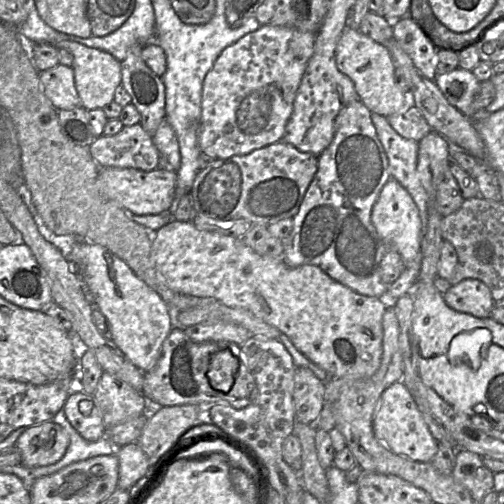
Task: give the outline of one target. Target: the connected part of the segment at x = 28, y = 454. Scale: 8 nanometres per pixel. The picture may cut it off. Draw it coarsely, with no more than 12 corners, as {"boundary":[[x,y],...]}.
{"boundary":[[50,420],[27,427],[15,446],[21,465],[63,457],[69,435]]}

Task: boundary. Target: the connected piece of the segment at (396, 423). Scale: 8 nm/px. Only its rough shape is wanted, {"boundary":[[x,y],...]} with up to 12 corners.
{"boundary":[[402,381],[381,395],[373,417],[379,442],[416,462],[438,451]]}

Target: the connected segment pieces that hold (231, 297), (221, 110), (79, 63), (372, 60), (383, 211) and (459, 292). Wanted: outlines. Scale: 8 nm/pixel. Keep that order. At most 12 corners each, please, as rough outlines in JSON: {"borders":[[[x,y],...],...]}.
{"borders":[[[171,220],[173,291],[251,312],[331,378],[371,377],[388,305]],[[261,25],[203,82],[203,153],[282,141],[316,34]],[[78,42],[54,44],[73,55],[86,110],[103,109],[121,85],[121,62]],[[345,27],[336,66],[371,113],[414,105],[388,49]],[[394,178],[371,212],[378,237],[405,266],[421,253],[421,220]],[[473,278],[442,296],[451,309],[477,318],[494,306],[488,286]]]}

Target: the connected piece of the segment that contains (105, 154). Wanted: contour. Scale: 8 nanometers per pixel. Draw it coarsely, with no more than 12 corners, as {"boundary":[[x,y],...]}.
{"boundary":[[141,123],[88,147],[100,168],[159,168]]}

